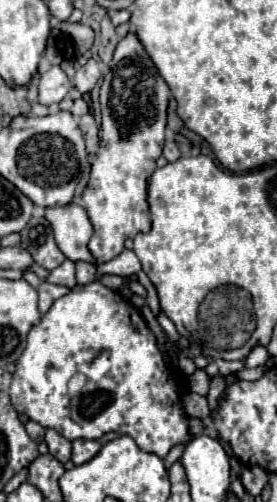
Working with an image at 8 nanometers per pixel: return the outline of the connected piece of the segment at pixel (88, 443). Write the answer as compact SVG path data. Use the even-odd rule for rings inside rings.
M74 440L72 442L72 462L74 464L84 464L86 460L94 458L102 444L98 440Z

